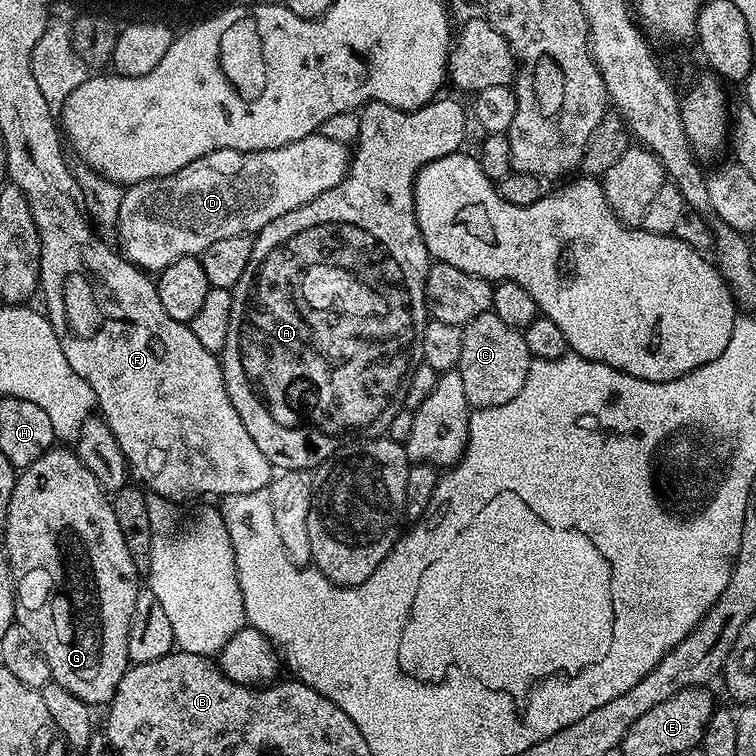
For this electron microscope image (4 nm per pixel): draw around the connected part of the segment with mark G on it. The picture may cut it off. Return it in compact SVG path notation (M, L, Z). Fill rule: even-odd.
M53 446L38 462L30 462L17 475L2 536L16 593L15 623L30 632L46 662L50 662L54 683L90 706L111 704L118 682L122 682L130 667L130 618L142 588L136 585L138 569L134 558L130 558L130 550L126 550L109 493L86 470L71 447Z

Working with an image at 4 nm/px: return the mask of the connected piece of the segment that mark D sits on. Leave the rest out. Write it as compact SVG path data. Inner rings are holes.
M313 134L274 150L245 152L233 160L228 172L219 172L202 159L174 174L127 185L114 227L124 259L149 274L159 274L178 258L199 257L218 238L258 233L274 218L338 186L348 172L350 152L343 143Z

